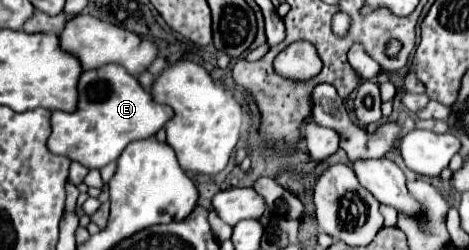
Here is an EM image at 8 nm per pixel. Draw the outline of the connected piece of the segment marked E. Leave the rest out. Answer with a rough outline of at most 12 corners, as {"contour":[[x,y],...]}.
{"contour":[[120,64],[84,72],[52,112],[50,152],[118,160],[174,116]]}

